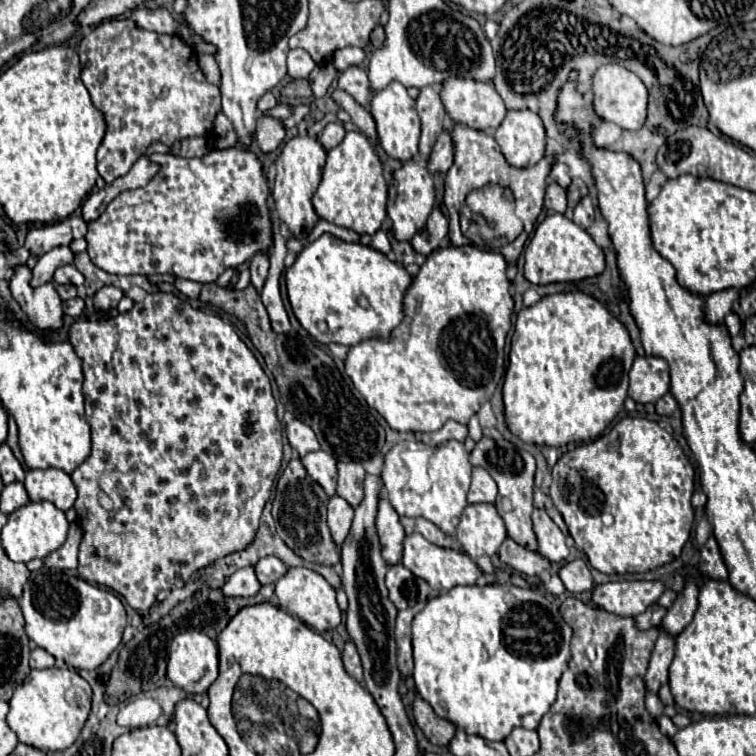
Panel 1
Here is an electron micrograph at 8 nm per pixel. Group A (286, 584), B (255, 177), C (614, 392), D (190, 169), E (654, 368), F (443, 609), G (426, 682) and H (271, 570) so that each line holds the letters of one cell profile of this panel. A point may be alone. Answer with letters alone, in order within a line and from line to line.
A
B D
C
E
F G
H

